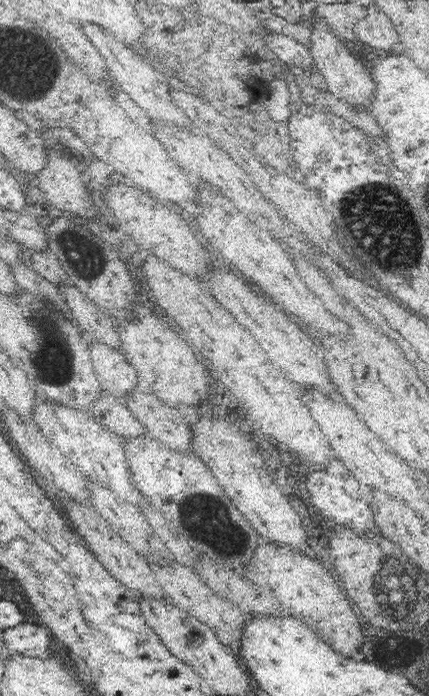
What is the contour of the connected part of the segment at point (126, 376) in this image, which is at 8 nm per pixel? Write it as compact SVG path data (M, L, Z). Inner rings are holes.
M94 342L90 350L102 389L114 397L125 398L126 392L137 386L135 370L123 355L104 344Z

